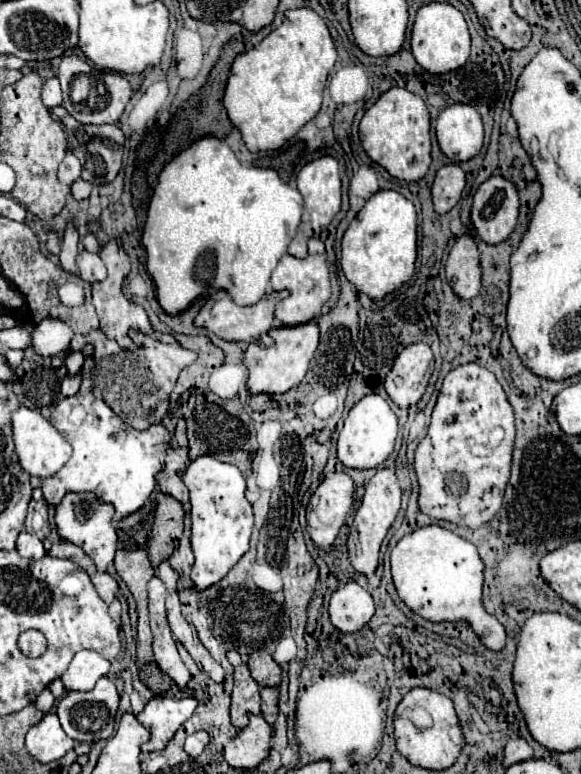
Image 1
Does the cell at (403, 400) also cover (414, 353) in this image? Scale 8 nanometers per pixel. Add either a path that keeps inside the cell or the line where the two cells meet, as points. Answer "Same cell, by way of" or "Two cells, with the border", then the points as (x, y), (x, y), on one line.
Same cell, by way of (414, 372)

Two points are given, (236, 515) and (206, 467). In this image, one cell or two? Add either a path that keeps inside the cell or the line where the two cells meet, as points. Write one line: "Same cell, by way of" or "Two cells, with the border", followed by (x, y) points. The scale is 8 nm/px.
Same cell, by way of (228, 498)

